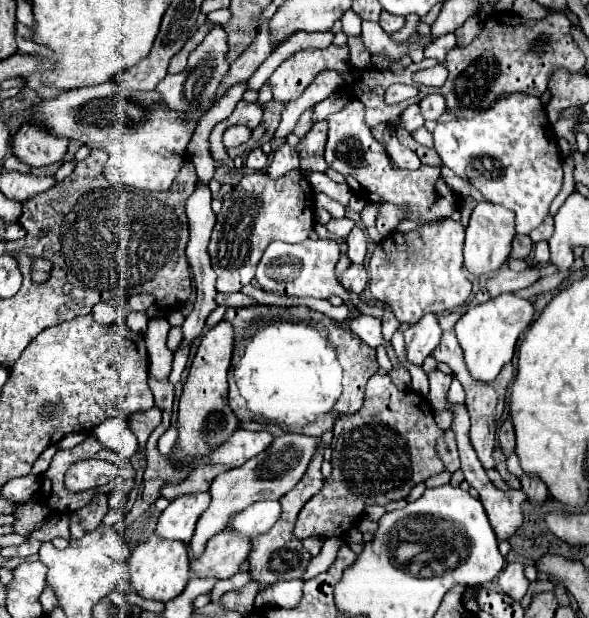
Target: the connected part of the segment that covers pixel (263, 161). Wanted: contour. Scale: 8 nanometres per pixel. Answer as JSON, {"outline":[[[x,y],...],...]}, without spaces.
{"outline":[[[253,148],[245,160],[245,166],[253,172],[257,170],[263,170],[267,166],[267,154],[261,150],[261,148]]]}

